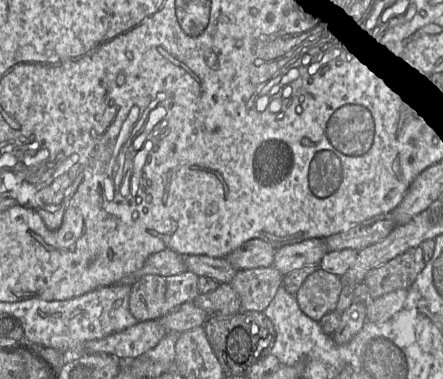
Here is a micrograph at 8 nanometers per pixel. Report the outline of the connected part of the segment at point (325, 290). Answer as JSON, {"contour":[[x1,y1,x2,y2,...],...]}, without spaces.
{"contour":[[319,267,307,277,295,297,300,309,319,323,326,314,335,311,341,291,340,277]]}

